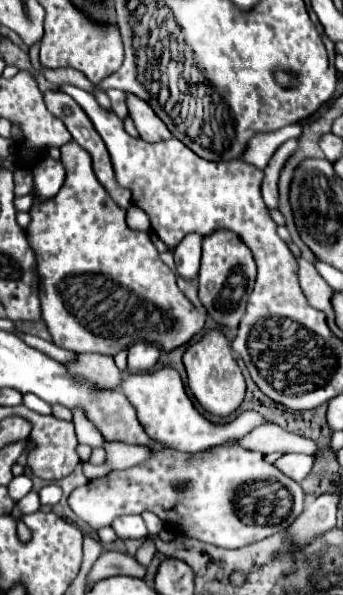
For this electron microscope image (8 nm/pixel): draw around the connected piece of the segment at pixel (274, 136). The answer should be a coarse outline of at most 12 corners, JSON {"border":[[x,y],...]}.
{"border":[[300,125],[250,139],[242,161],[264,169],[274,151],[298,139]]}

